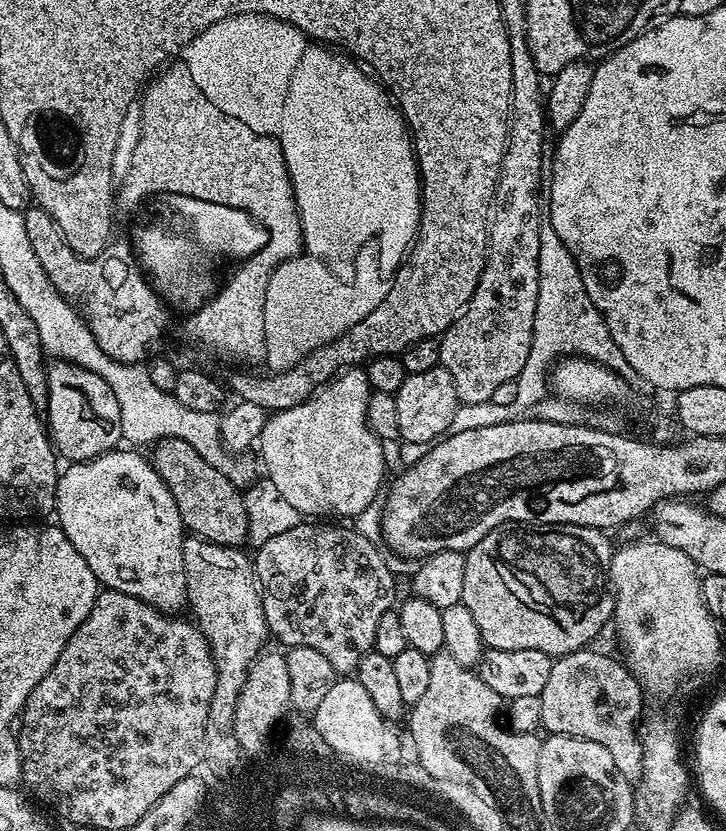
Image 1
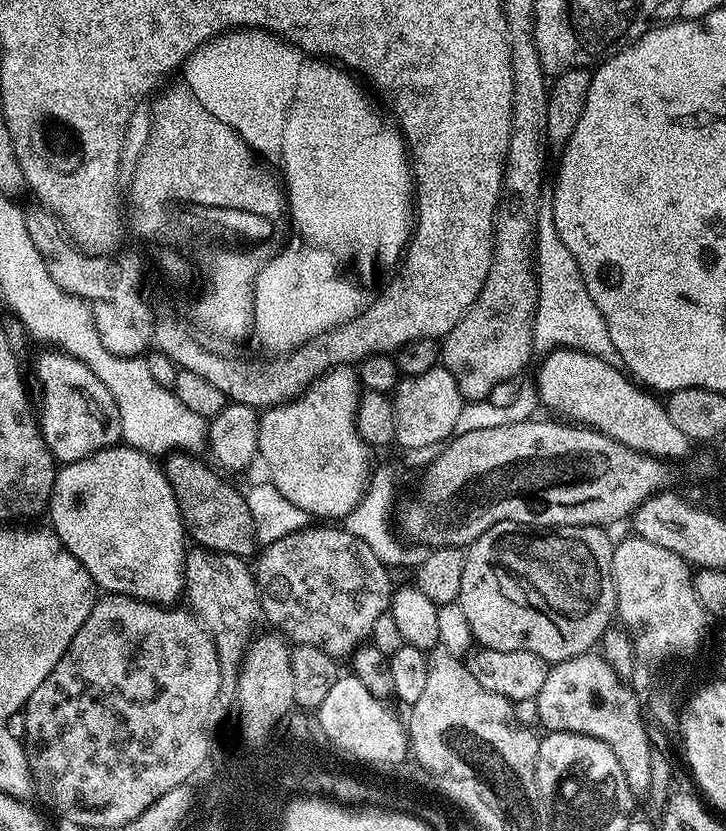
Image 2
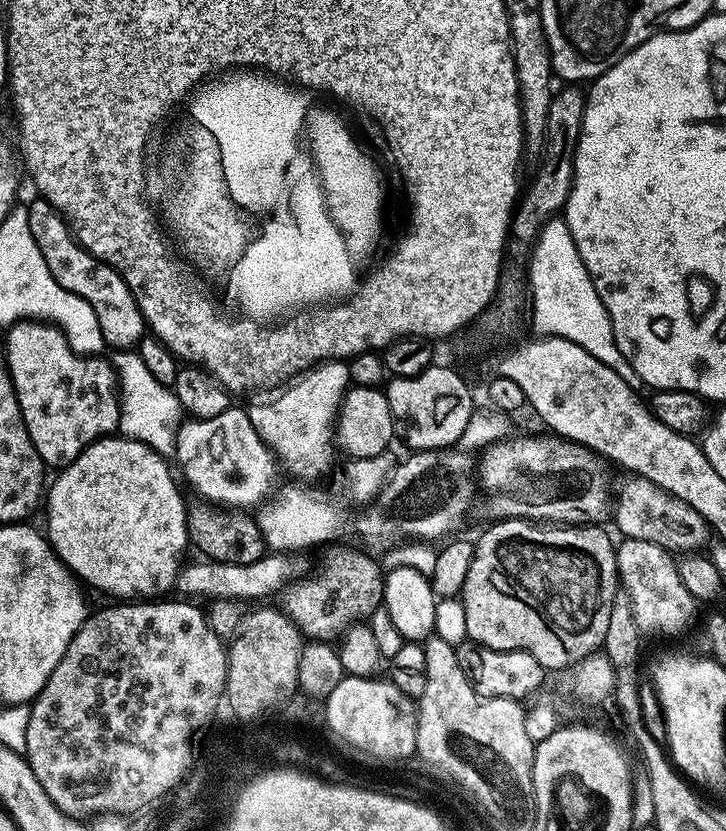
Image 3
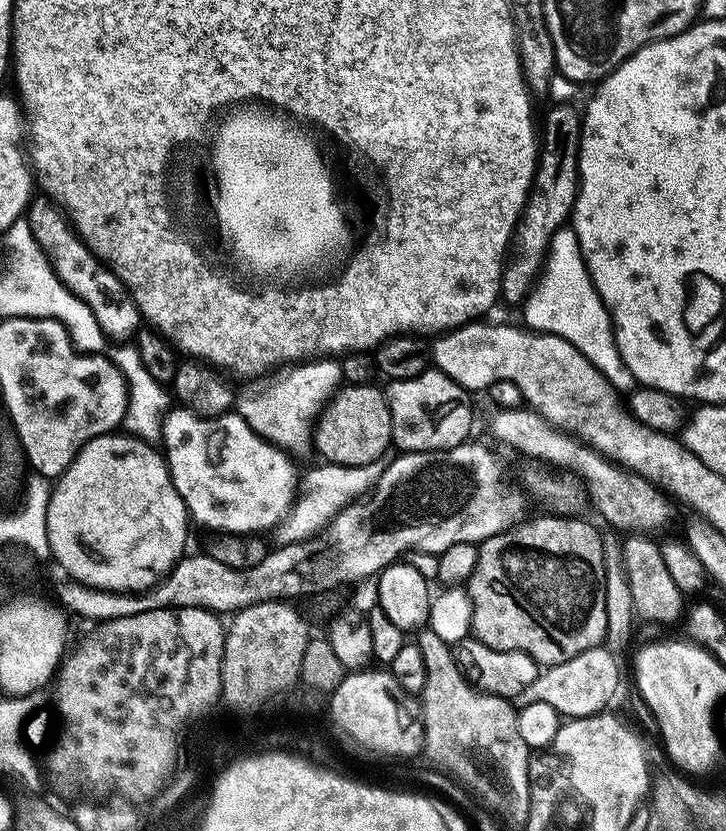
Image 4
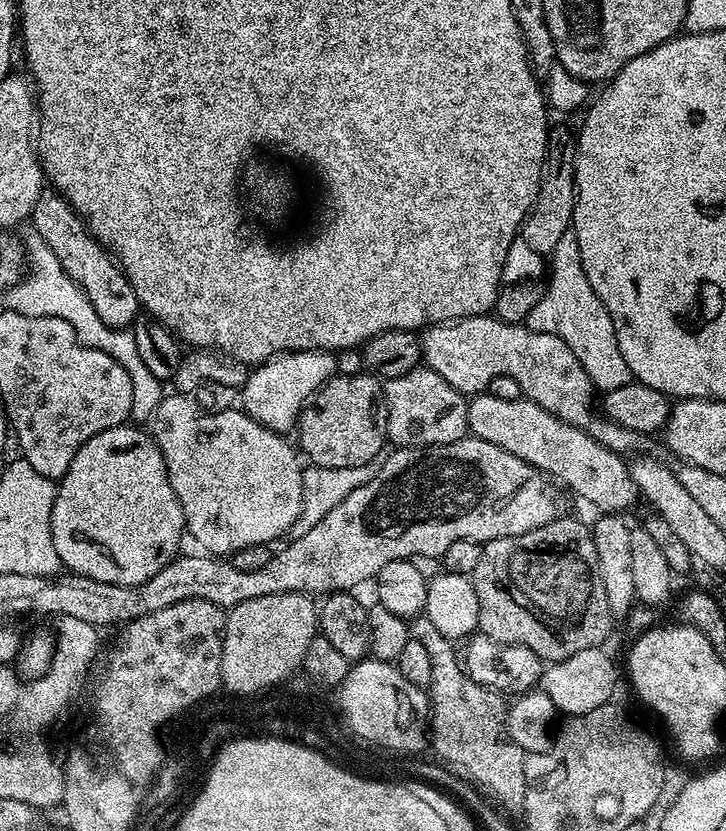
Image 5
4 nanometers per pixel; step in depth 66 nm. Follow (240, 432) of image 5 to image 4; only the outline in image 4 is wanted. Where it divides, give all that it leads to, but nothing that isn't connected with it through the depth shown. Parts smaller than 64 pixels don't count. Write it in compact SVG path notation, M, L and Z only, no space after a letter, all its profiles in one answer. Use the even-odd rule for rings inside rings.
M180 410L172 432L172 449L166 452L166 459L174 486L184 499L191 519L208 528L221 528L219 531L224 534L260 534L263 528L278 524L298 491L298 472L296 476L289 453L260 437L237 414L207 417Z

